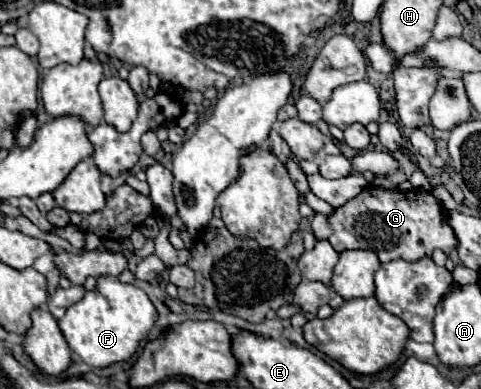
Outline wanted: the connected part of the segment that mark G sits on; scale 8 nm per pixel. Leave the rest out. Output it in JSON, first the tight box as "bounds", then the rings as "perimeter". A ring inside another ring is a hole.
{"bounds":[329,186,457,262],"perimeter":[[[367,186],[357,198],[349,200],[345,206],[335,208],[329,216],[333,234],[329,236],[331,246],[341,250],[373,250],[381,262],[391,262],[403,258],[407,262],[431,256],[435,248],[447,254],[457,246],[457,238],[451,226],[445,222],[445,214],[440,203],[427,191],[381,190],[377,186]]]}

